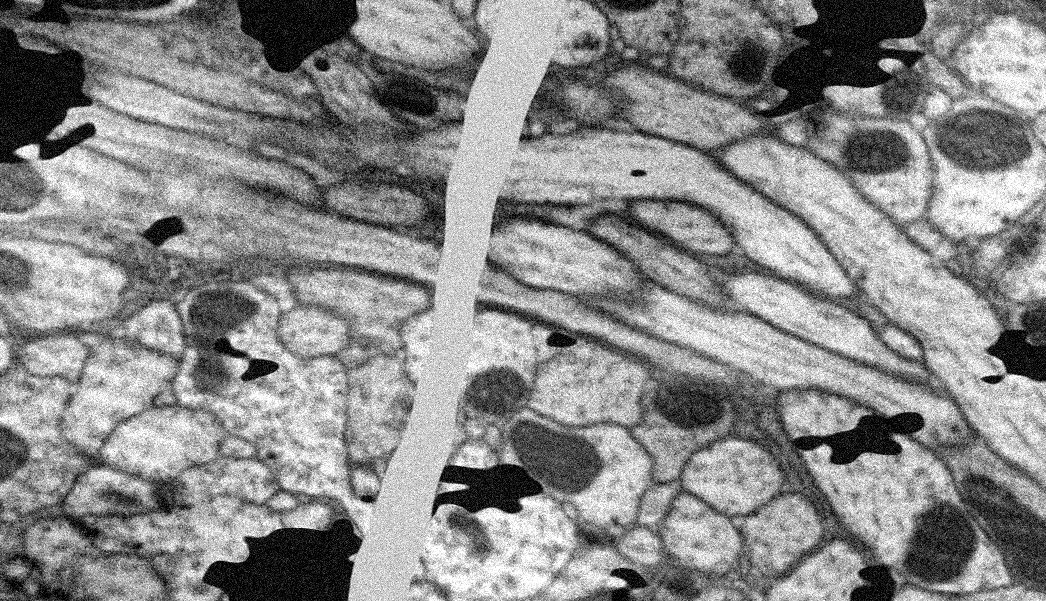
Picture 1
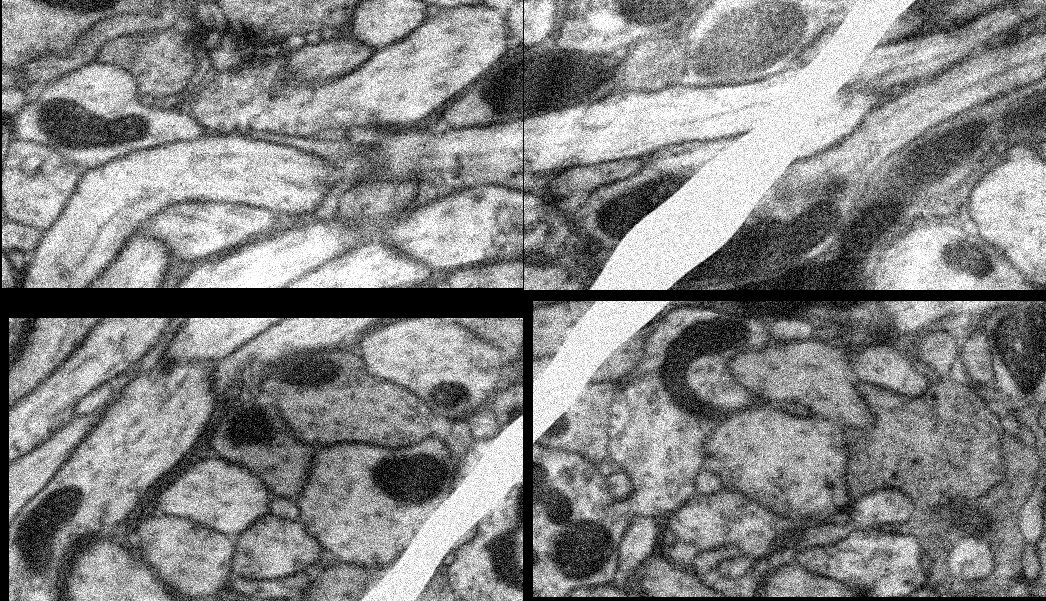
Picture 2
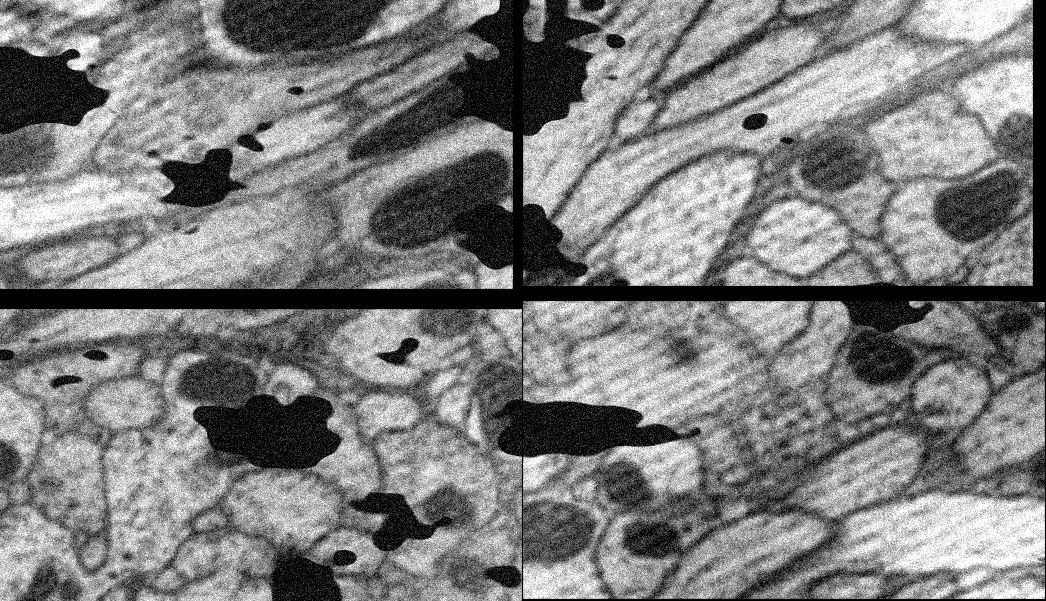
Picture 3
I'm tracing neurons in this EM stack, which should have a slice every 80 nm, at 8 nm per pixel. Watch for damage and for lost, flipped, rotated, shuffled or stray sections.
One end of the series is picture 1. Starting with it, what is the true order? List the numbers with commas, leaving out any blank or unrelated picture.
1, 3, 2

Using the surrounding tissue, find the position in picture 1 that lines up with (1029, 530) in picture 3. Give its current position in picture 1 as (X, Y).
(447, 154)

